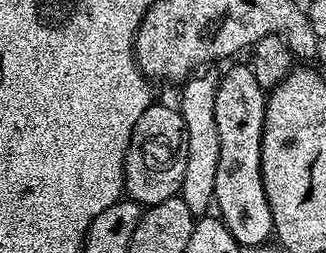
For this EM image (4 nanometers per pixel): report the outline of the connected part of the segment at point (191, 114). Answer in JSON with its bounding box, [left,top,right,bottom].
[178,74,218,218]

